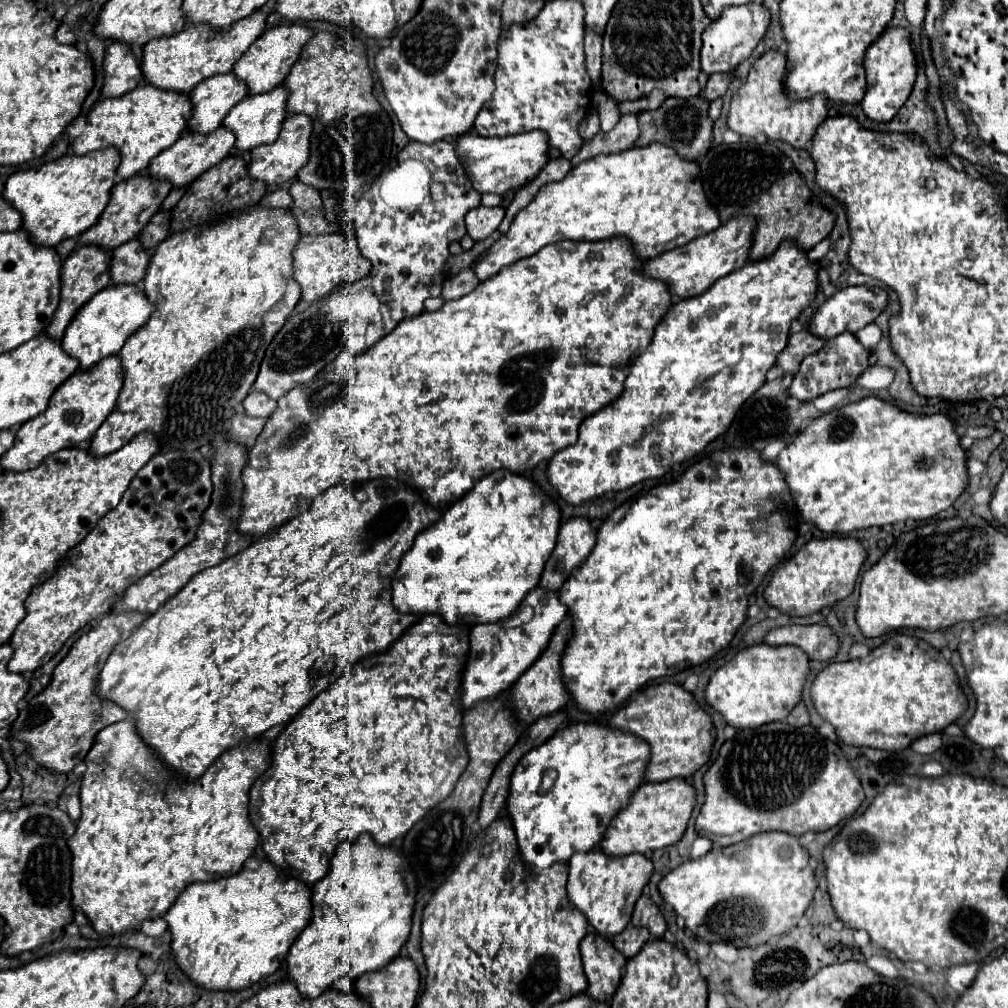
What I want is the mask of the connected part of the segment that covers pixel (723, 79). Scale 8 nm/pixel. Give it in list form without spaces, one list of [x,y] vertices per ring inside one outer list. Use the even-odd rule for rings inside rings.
[[[727,72],[727,74],[711,74],[709,76],[709,82],[707,82],[707,86],[705,86],[705,90],[701,94],[711,102],[711,100],[715,100],[715,98],[719,98],[719,96],[725,94],[725,90],[731,84],[731,80],[733,80],[733,72]]]

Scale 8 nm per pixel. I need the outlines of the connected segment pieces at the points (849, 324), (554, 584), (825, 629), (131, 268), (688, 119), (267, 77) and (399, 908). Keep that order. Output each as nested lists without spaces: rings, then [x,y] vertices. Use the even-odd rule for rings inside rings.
[[[851,286],[851,288],[843,288],[839,292],[835,292],[813,316],[811,316],[811,332],[815,336],[821,336],[825,340],[835,338],[843,332],[857,332],[863,326],[875,322],[875,318],[885,310],[887,306],[887,292],[879,288],[879,294],[875,292],[873,286]]]
[[[571,518],[561,526],[557,546],[549,556],[541,574],[539,586],[559,590],[565,580],[579,568],[591,554],[597,542],[597,532],[591,528],[587,518]]]
[[[821,624],[773,628],[765,636],[765,642],[771,646],[781,646],[781,644],[799,646],[811,660],[821,660],[821,662],[835,658],[839,650],[839,638],[833,634],[829,626]]]
[[[139,238],[129,240],[113,250],[111,280],[115,284],[139,284],[147,272],[151,254],[139,242]]]
[[[695,96],[695,98],[669,98],[661,108],[641,112],[639,114],[641,138],[637,146],[643,146],[647,142],[663,142],[665,146],[675,148],[679,156],[697,160],[713,144],[713,120],[709,118],[707,110],[709,102],[703,96]]]
[[[281,24],[281,26],[269,28],[237,60],[233,72],[237,74],[239,80],[247,82],[249,94],[261,94],[263,90],[271,90],[271,88],[283,84],[283,80],[287,78],[291,66],[299,60],[299,54],[303,50],[303,46],[309,42],[309,38],[313,34],[315,32],[311,28],[301,26],[301,24]]]
[[[361,834],[355,840],[345,840],[337,848],[329,862],[327,876],[313,886],[313,918],[307,924],[307,928],[299,934],[297,942],[291,946],[287,956],[289,976],[305,998],[319,996],[345,974],[357,978],[365,972],[383,968],[399,956],[403,944],[409,938],[415,908],[417,886],[415,880],[409,884],[411,874],[413,868],[401,848],[381,846],[369,834]]]

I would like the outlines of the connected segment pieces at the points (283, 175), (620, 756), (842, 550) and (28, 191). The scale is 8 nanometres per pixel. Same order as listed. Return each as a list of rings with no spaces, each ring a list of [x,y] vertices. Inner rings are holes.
[[[289,114],[281,126],[279,138],[273,144],[261,144],[251,150],[249,174],[257,180],[267,182],[269,186],[279,186],[283,182],[293,180],[297,176],[297,172],[309,162],[311,132],[313,132],[313,120],[307,114]]]
[[[599,722],[571,724],[569,728],[555,732],[555,736],[545,740],[539,748],[527,752],[527,756],[519,760],[511,776],[511,792],[507,798],[507,812],[517,832],[517,842],[525,868],[537,874],[549,868],[553,862],[569,860],[575,848],[579,848],[579,852],[587,852],[593,846],[597,846],[611,820],[623,808],[627,808],[631,796],[643,784],[643,776],[649,764],[649,752],[651,752],[649,744],[639,736],[633,736],[629,732],[619,732]],[[551,768],[557,770],[555,784],[547,792],[541,792],[541,778]]]
[[[825,538],[807,542],[805,550],[799,550],[791,560],[783,562],[765,590],[765,600],[789,616],[815,614],[825,606],[833,606],[847,598],[857,582],[861,564],[867,552],[855,538]]]
[[[105,148],[105,150],[97,150],[97,152],[89,152],[85,156],[77,156],[77,154],[65,154],[59,160],[47,162],[39,168],[29,168],[29,170],[19,170],[15,174],[9,176],[5,190],[3,190],[3,198],[7,202],[11,202],[23,216],[23,228],[31,234],[31,240],[43,246],[57,246],[59,242],[63,242],[65,238],[75,238],[79,234],[83,234],[87,228],[91,228],[97,218],[103,214],[105,206],[109,204],[109,196],[111,196],[111,188],[117,182],[117,166],[121,162],[119,152],[115,152],[115,148]]]

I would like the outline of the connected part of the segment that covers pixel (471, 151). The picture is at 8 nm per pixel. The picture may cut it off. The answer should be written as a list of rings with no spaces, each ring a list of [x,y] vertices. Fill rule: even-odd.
[[[531,130],[505,138],[483,138],[475,132],[469,132],[457,138],[457,152],[477,192],[505,194],[507,190],[525,186],[545,168],[545,164],[549,162],[549,136],[541,130]]]

